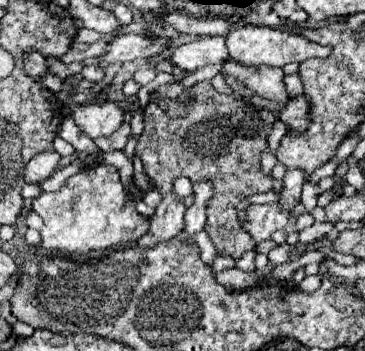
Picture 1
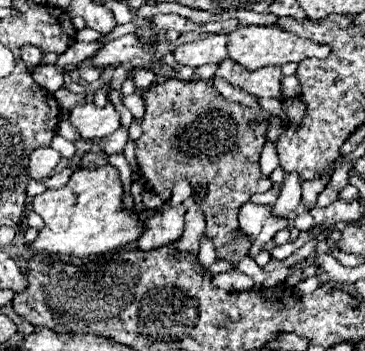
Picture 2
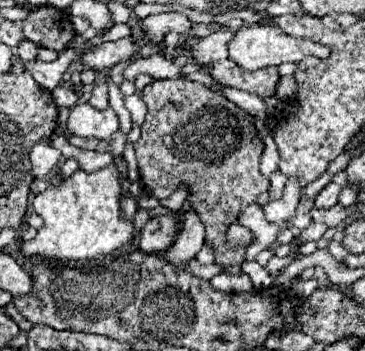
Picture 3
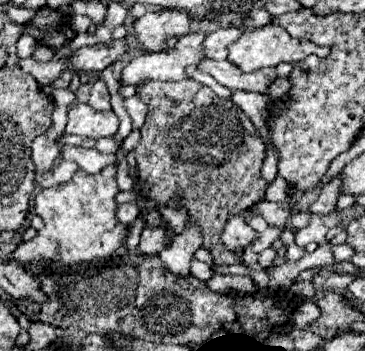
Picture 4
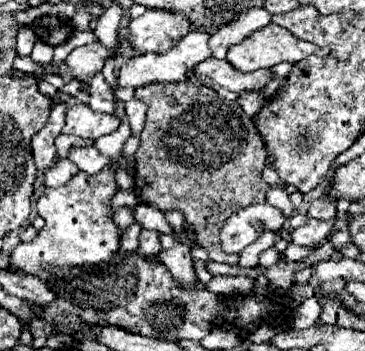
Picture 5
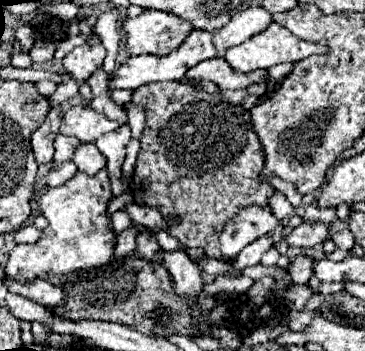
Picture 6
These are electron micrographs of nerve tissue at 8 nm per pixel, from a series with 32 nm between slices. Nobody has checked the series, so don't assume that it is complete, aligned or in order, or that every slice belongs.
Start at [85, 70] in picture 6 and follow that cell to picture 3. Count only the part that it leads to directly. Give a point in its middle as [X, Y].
[107, 55]

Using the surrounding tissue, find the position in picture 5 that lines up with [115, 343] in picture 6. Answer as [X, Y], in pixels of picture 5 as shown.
[115, 343]

